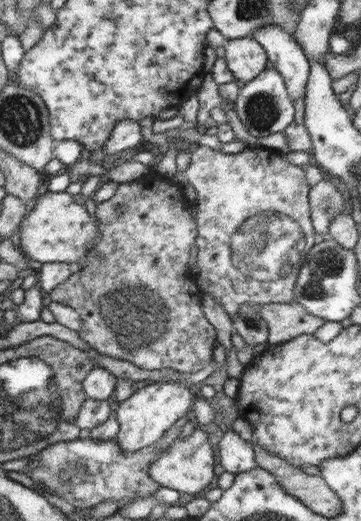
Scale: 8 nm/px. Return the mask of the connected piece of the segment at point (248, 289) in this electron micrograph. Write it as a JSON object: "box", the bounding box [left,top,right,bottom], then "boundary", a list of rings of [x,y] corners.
{"box":[171,145,312,320],"boundary":[[[203,145],[194,146],[190,152],[190,164],[186,166],[184,172],[176,172],[171,180],[185,182],[194,188],[196,198],[194,206],[196,207],[196,226],[199,226],[199,232],[196,233],[196,263],[200,269],[198,277],[194,277],[195,282],[199,282],[200,290],[204,290],[206,295],[213,296],[224,309],[224,312],[230,316],[230,320],[237,315],[237,308],[244,303],[252,303],[253,305],[264,305],[268,303],[290,303],[293,298],[293,288],[295,285],[298,270],[303,261],[304,252],[308,252],[312,246],[312,226],[308,220],[308,204],[306,202],[306,194],[308,192],[308,184],[304,180],[304,172],[300,166],[292,166],[286,160],[282,160],[282,156],[278,156],[277,152],[268,152],[268,148],[249,147],[242,152],[236,154],[226,154],[220,151],[214,151]]]}

